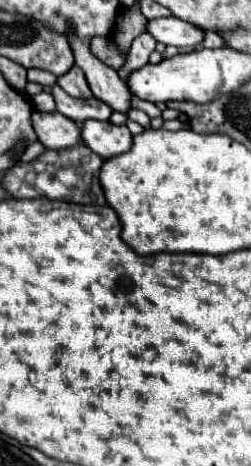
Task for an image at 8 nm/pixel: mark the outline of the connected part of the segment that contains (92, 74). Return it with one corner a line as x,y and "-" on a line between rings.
69,38
73,54
75,54
75,64
83,70
83,74
87,76
89,88
93,92
95,98
99,98
101,102
105,102
107,106
111,106
117,112
127,114
127,110
131,108
131,94
125,82
121,82
117,70
105,66
101,60
97,60
91,52
89,52
89,38

